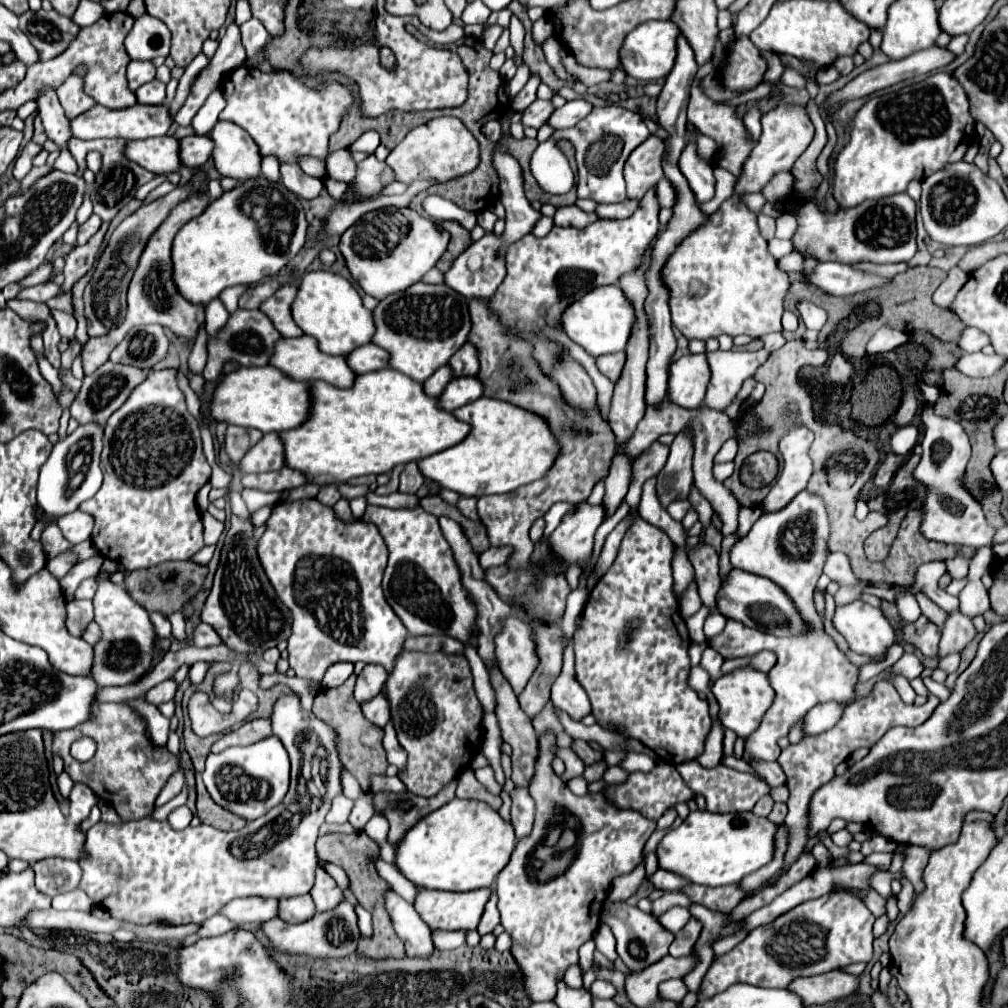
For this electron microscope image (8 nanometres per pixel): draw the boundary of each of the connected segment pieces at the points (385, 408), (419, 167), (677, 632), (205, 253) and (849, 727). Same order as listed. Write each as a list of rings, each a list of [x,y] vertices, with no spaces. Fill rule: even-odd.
[[[383,368],[355,376],[351,390],[311,382],[309,418],[287,432],[281,432],[285,446],[285,466],[305,474],[311,484],[337,484],[365,474],[385,474],[397,464],[421,460],[461,442],[469,426],[451,412],[437,408],[437,398],[423,392],[423,384],[413,382],[397,370]]]
[[[439,116],[429,120],[427,124],[413,128],[387,156],[387,166],[395,170],[395,180],[411,186],[415,180],[431,180],[435,184],[449,182],[457,176],[473,172],[479,164],[479,142],[473,134],[463,126],[459,118],[453,116]],[[441,166],[443,168],[433,168]]]
[[[637,516],[619,546],[615,562],[589,592],[581,612],[581,626],[573,636],[573,650],[575,678],[591,700],[591,714],[595,716],[597,724],[603,728],[611,726],[611,730],[617,728],[619,732],[651,748],[663,762],[677,766],[695,760],[703,752],[705,738],[711,730],[711,716],[707,700],[701,700],[687,684],[691,670],[687,650],[691,640],[673,592],[671,558],[673,542],[669,536]]]
[[[263,176],[249,178],[247,182],[235,186],[233,190],[223,192],[207,206],[207,210],[203,210],[203,214],[191,218],[177,232],[171,250],[175,286],[179,288],[179,294],[187,298],[187,302],[207,304],[229,286],[237,284],[249,286],[261,282],[267,276],[277,274],[287,262],[291,262],[299,254],[299,250],[305,244],[305,236],[307,236],[307,220],[299,198],[291,194],[285,186],[273,184]]]
[[[883,680],[883,682],[875,684],[875,688],[871,690],[869,696],[849,704],[843,710],[841,720],[831,730],[825,730],[815,736],[805,736],[801,742],[789,744],[781,752],[781,768],[787,776],[785,786],[789,788],[789,800],[787,800],[789,814],[785,818],[787,830],[789,830],[789,848],[785,854],[785,864],[797,860],[799,854],[803,852],[803,848],[809,840],[809,836],[807,836],[807,808],[809,806],[807,804],[809,804],[813,792],[835,776],[837,764],[847,760],[857,748],[863,748],[863,746],[871,748],[893,726],[909,726],[909,728],[921,726],[933,714],[937,704],[939,704],[939,700],[935,696],[929,696],[929,700],[923,706],[905,704],[899,698],[893,684],[889,680]]]

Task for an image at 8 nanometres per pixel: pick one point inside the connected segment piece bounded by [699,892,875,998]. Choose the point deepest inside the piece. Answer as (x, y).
(833, 931)

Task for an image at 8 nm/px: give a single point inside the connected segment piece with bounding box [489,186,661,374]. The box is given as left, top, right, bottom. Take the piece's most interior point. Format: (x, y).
(544, 275)

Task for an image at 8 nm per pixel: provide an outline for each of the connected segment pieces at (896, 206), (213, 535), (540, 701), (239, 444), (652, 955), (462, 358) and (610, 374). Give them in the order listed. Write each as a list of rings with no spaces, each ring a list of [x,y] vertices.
[[[893,194],[891,198],[877,198],[871,202],[861,202],[855,208],[835,210],[833,214],[825,214],[817,210],[815,204],[805,204],[797,212],[797,232],[791,238],[793,252],[815,258],[819,262],[835,260],[843,264],[851,262],[909,262],[915,256],[915,202],[909,194]]]
[[[201,512],[201,522],[203,522],[203,542],[207,546],[217,544],[221,532],[223,532],[223,522],[215,520],[209,512]]]
[[[529,622],[535,630],[535,642],[539,652],[539,668],[533,672],[533,678],[527,682],[523,692],[519,694],[519,704],[523,712],[533,718],[541,712],[545,702],[549,700],[549,692],[557,676],[561,674],[563,664],[563,632],[559,626],[537,626]]]
[[[227,426],[227,432],[225,432],[225,442],[223,442],[223,448],[225,448],[225,454],[229,456],[229,460],[233,464],[237,464],[243,454],[255,446],[255,442],[259,442],[259,438],[263,436],[263,432],[259,430],[251,430],[251,428],[241,428],[241,426]]]
[[[603,902],[603,912],[601,912],[601,922],[611,928],[611,932],[617,938],[617,954],[619,958],[627,964],[631,972],[639,972],[651,964],[657,962],[657,958],[663,958],[667,954],[669,944],[673,942],[673,934],[665,930],[655,916],[641,912],[635,906],[627,906],[625,902]]]
[[[465,342],[465,344],[461,346],[461,350],[457,350],[457,352],[449,358],[447,364],[451,366],[451,372],[453,372],[455,378],[457,378],[457,376],[475,376],[477,370],[479,370],[475,346],[469,344],[469,342]]]
[[[615,352],[615,354],[605,354],[605,356],[599,356],[595,360],[597,368],[601,374],[605,374],[611,382],[617,382],[621,370],[623,370],[623,362],[625,362],[625,354],[623,352]]]

